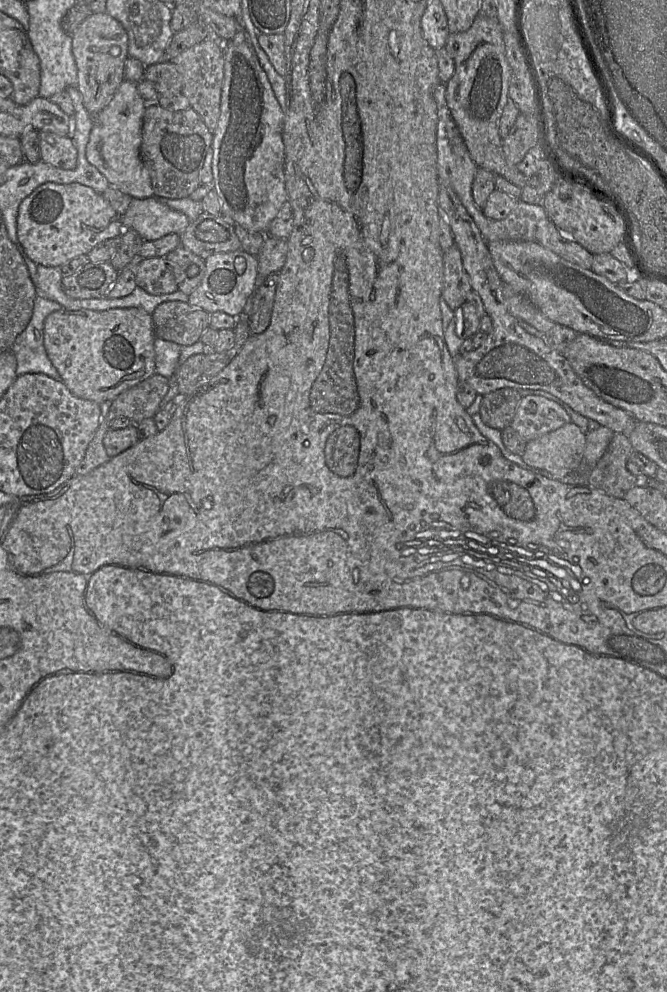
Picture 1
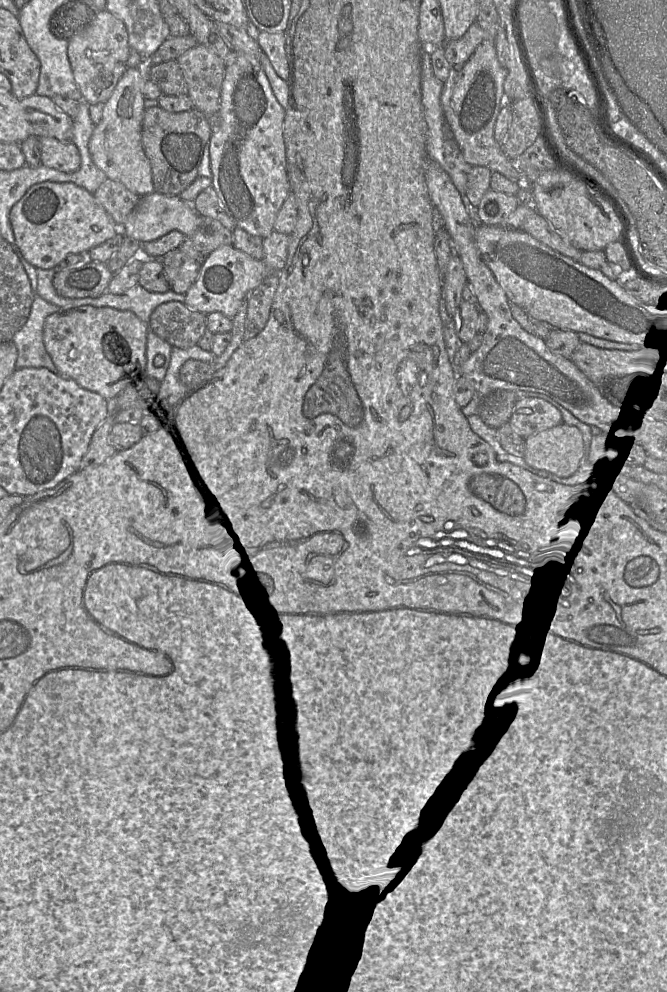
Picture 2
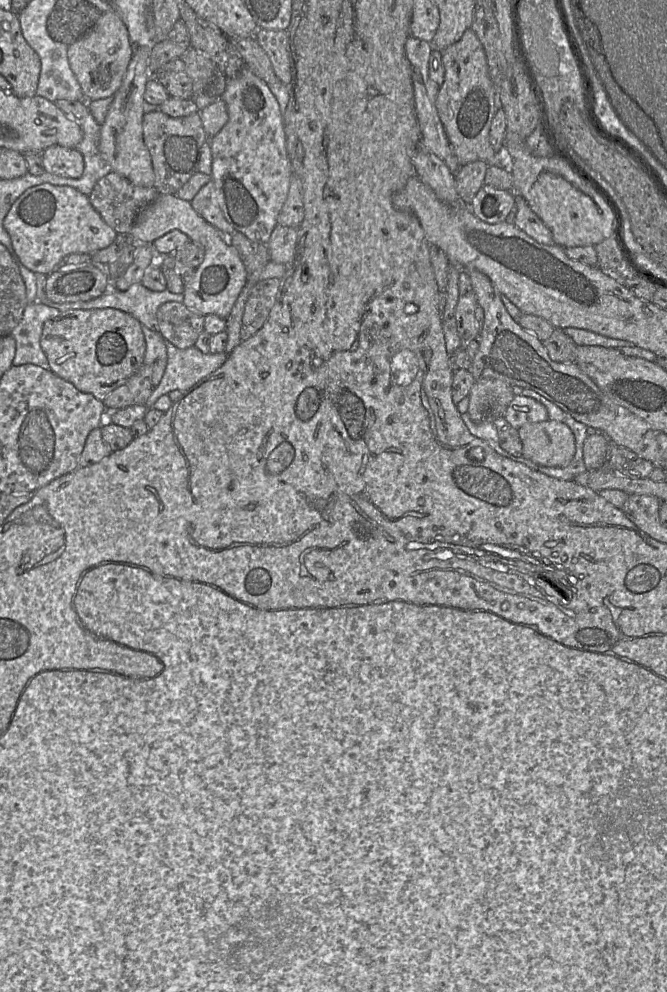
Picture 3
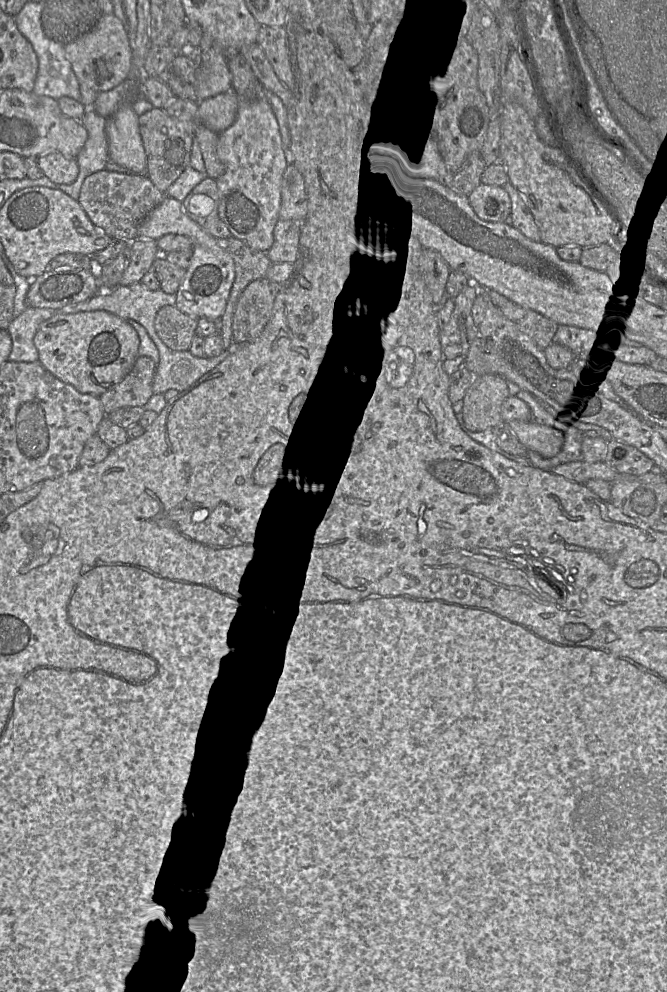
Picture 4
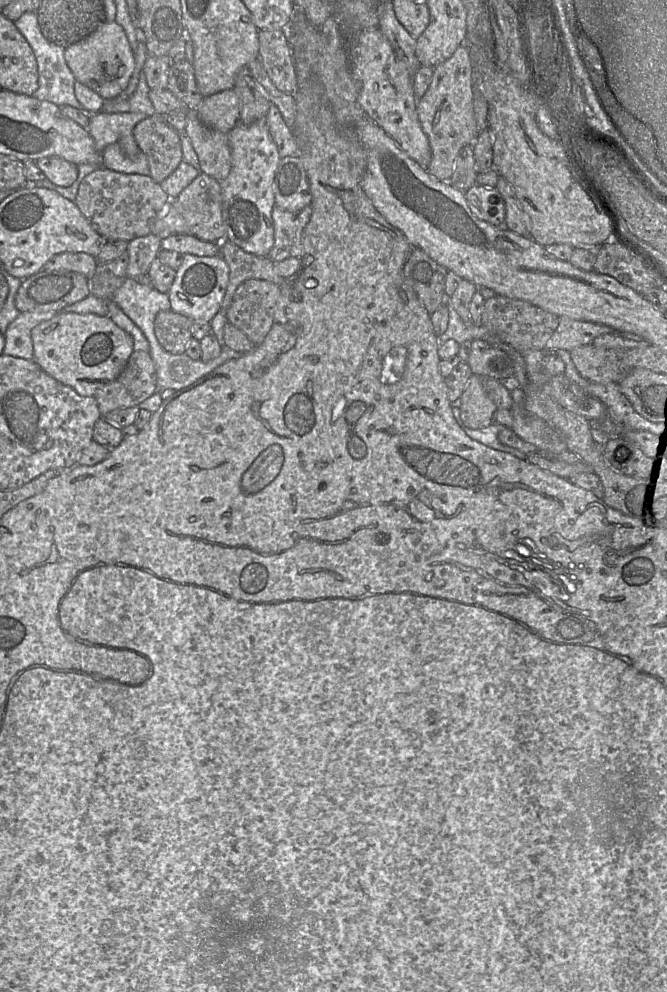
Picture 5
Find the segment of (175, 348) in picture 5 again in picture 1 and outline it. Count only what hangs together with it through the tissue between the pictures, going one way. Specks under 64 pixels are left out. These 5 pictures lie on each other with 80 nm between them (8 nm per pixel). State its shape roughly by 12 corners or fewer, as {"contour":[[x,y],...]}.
{"contour":[[163,302],[152,313],[155,336],[192,345],[210,326],[205,310]]}

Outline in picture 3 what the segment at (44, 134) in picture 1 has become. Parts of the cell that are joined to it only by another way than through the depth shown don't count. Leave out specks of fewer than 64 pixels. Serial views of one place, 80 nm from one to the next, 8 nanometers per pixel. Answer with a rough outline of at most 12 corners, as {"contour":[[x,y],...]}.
{"contour":[[52,145],[41,155],[45,172],[80,178],[77,148]]}

